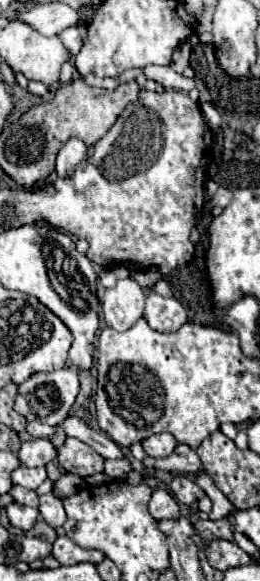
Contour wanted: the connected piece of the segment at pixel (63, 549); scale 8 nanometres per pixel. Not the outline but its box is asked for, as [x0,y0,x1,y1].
[53,537,105,565]

